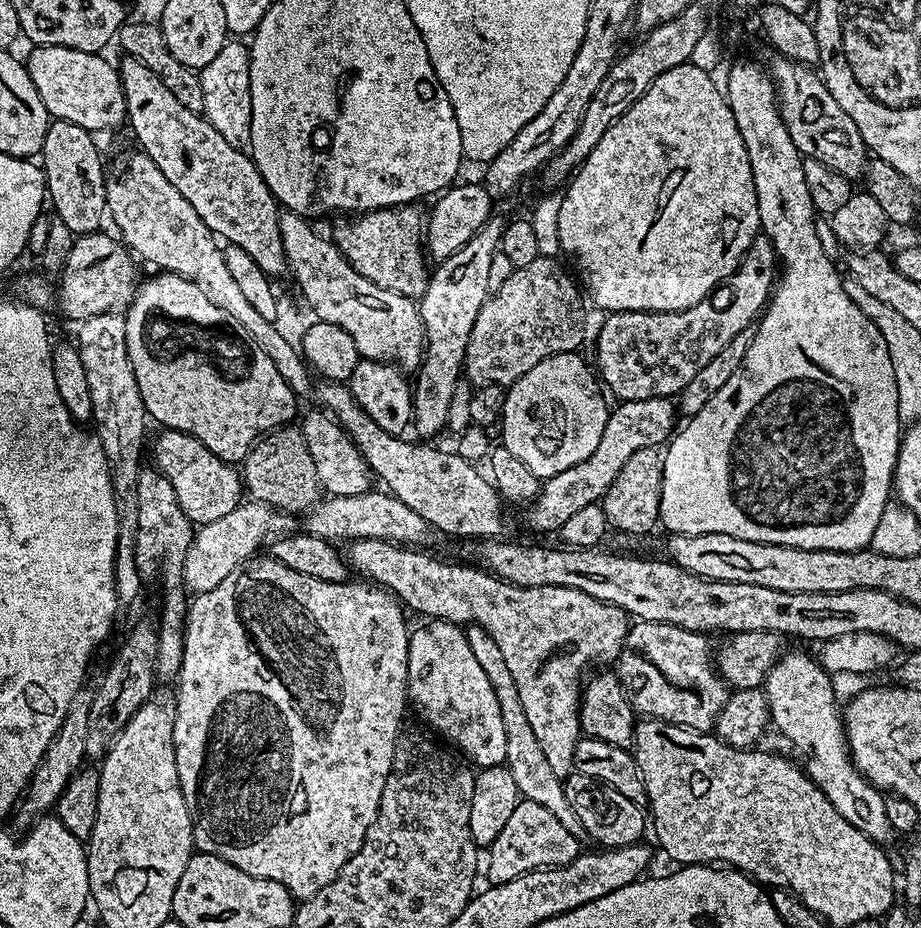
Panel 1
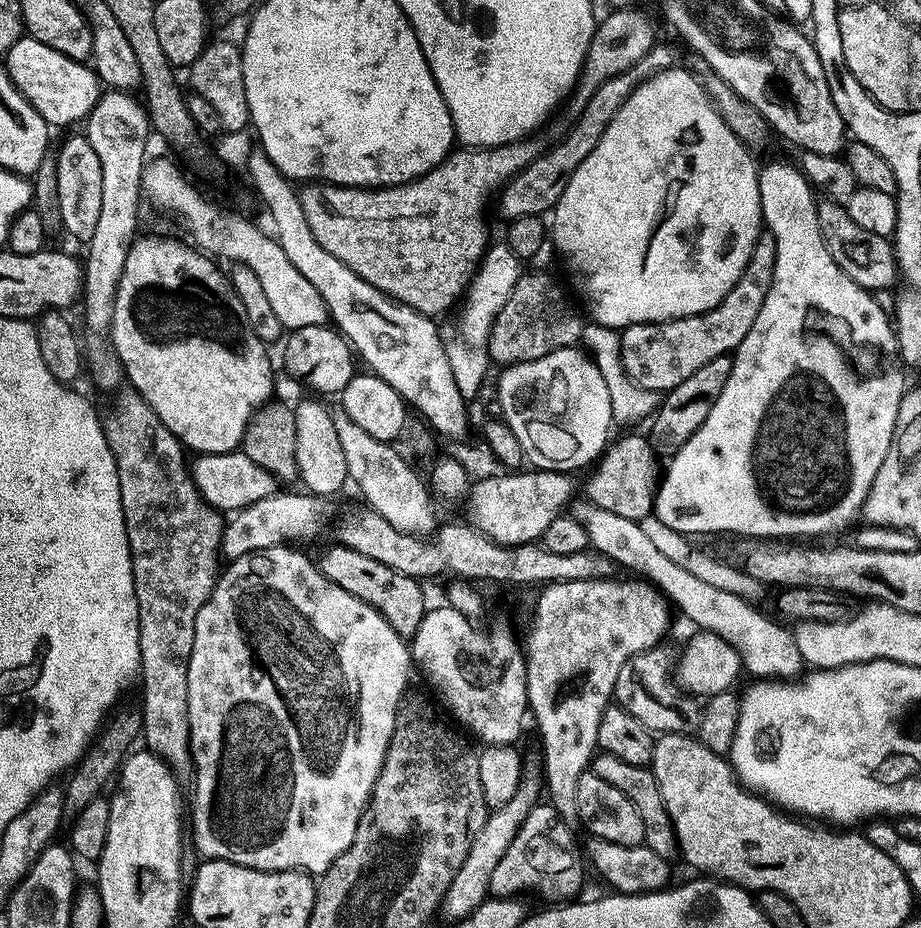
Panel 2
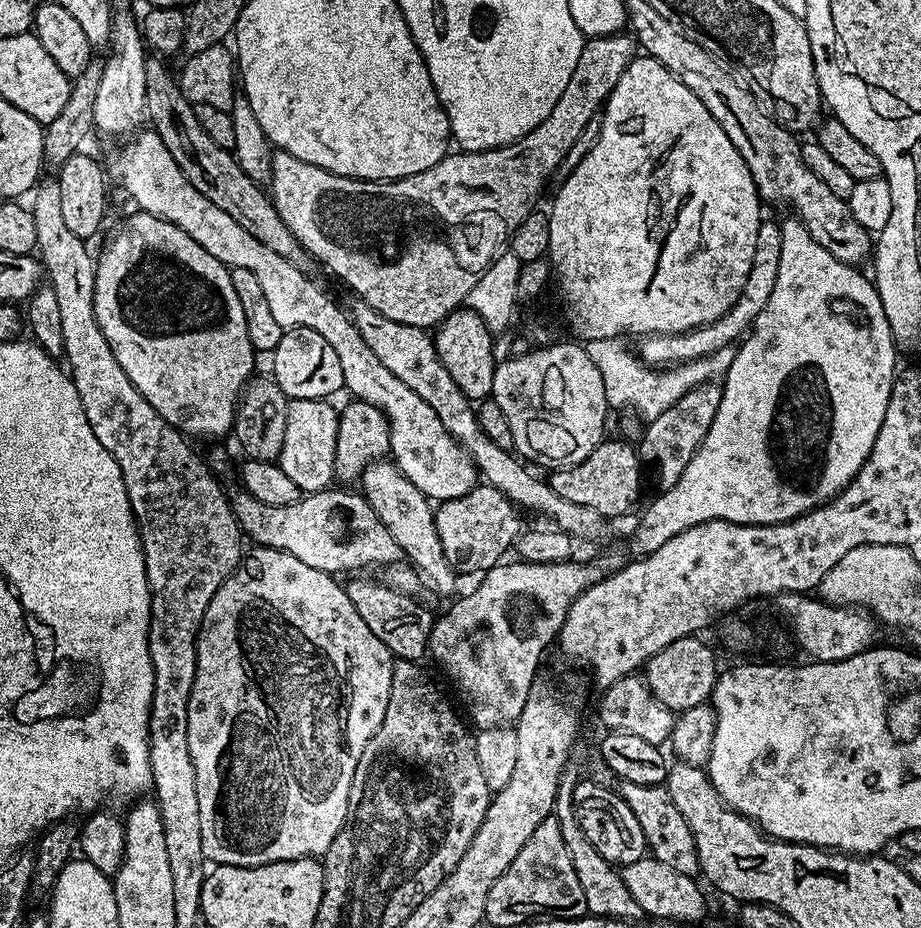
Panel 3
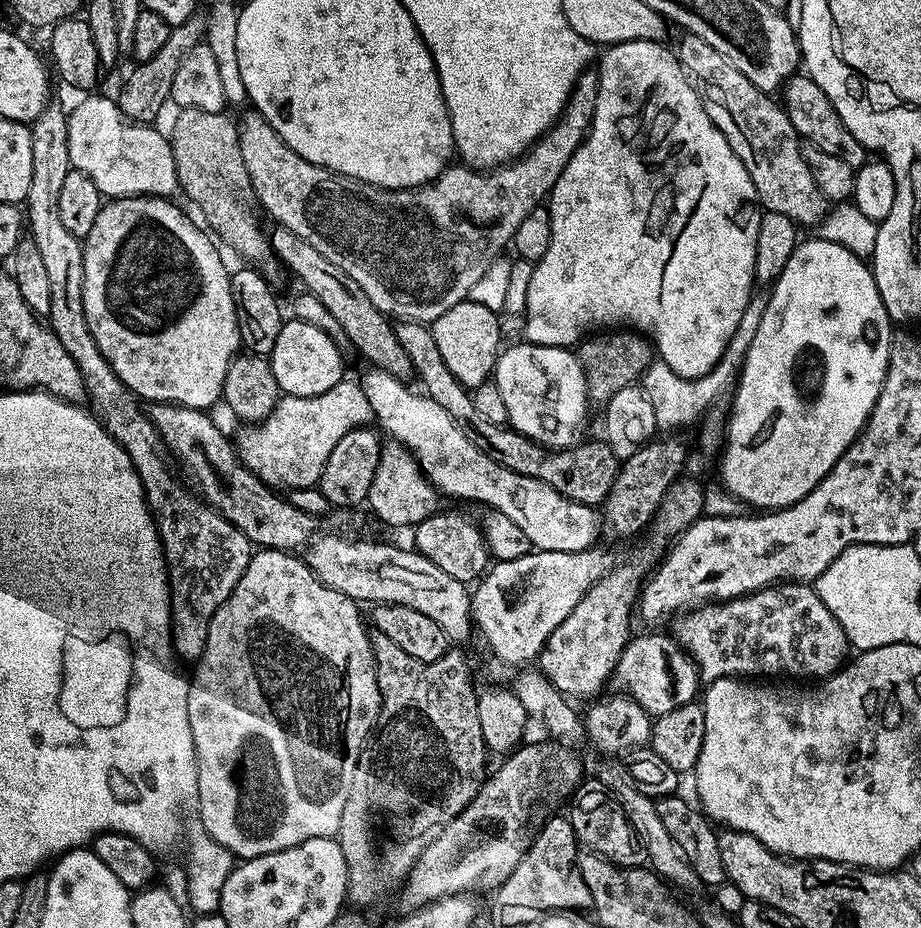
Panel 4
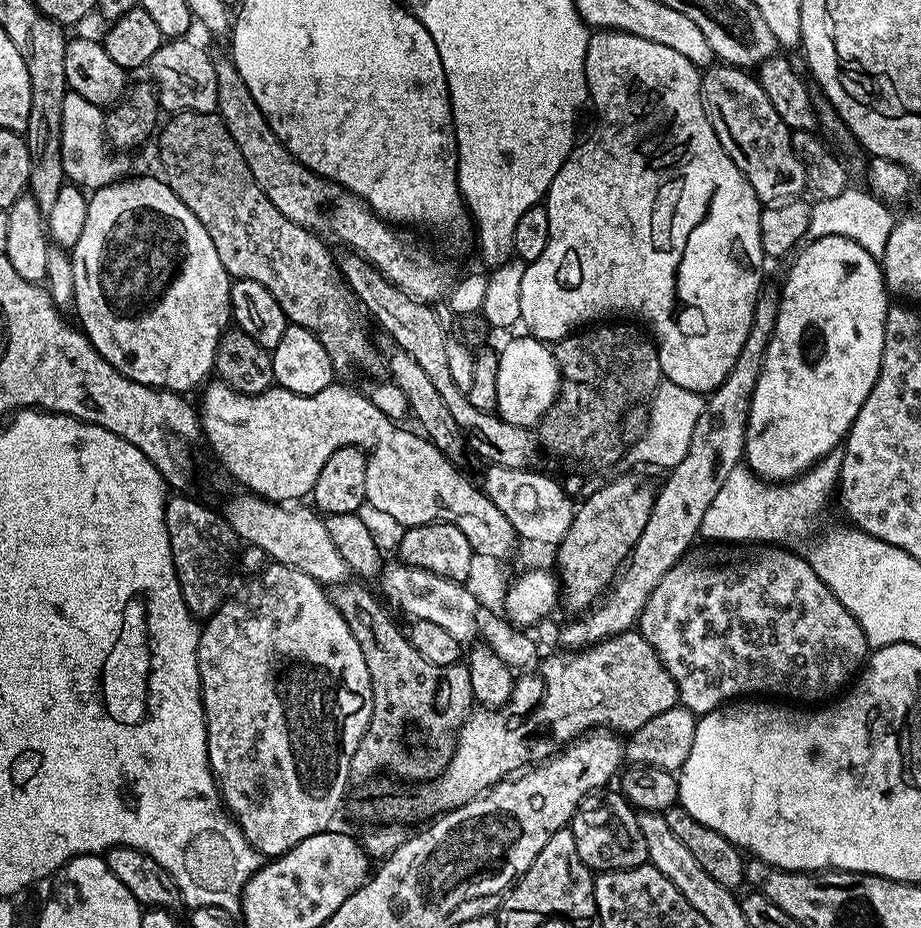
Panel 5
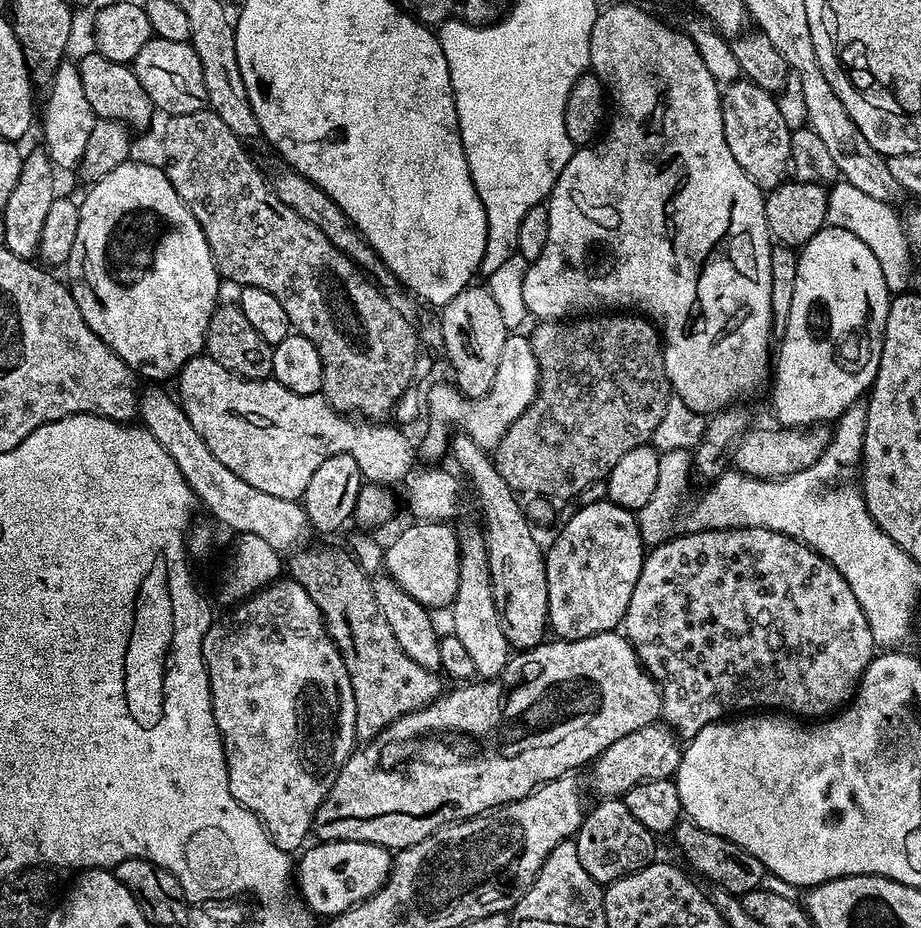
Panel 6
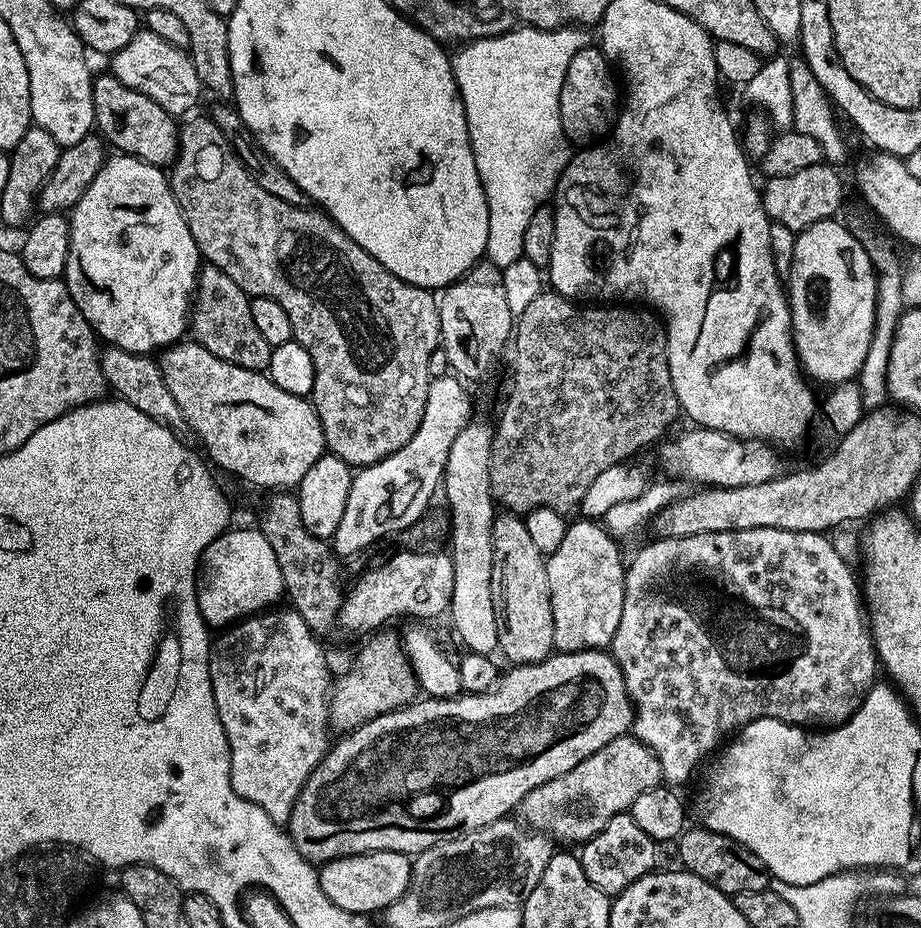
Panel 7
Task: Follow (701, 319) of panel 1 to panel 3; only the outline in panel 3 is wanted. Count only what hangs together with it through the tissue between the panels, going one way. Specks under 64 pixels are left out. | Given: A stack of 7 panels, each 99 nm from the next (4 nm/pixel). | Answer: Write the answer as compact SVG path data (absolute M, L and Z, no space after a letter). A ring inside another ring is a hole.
M765 219L758 226L758 242L754 242L754 262L750 262L750 274L746 274L746 286L742 286L742 294L738 302L722 318L710 322L701 328L691 328L689 332L674 334L648 334L640 344L639 359L649 368L667 369L682 364L690 364L701 360L704 356L714 354L726 346L736 344L751 329L753 322L766 310L766 302L770 302L770 294L774 290L774 282L778 282L778 262L782 262L782 230L774 219Z

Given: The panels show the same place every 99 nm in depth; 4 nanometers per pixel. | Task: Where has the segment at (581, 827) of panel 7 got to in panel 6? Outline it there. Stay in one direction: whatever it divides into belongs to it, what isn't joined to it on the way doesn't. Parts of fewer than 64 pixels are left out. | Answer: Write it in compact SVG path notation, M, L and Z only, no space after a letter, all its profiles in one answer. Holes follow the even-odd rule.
M663 722L647 724L626 738L618 738L614 746L606 746L601 756L591 765L592 788L600 798L620 798L634 786L647 780L667 780L675 777L680 765L681 741Z

